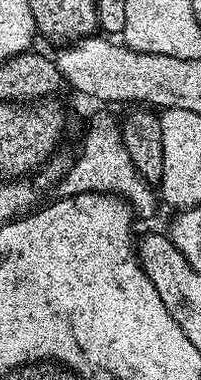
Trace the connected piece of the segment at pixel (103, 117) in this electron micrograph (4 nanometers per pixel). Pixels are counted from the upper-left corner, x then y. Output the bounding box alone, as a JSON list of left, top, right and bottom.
[54,107,160,218]

